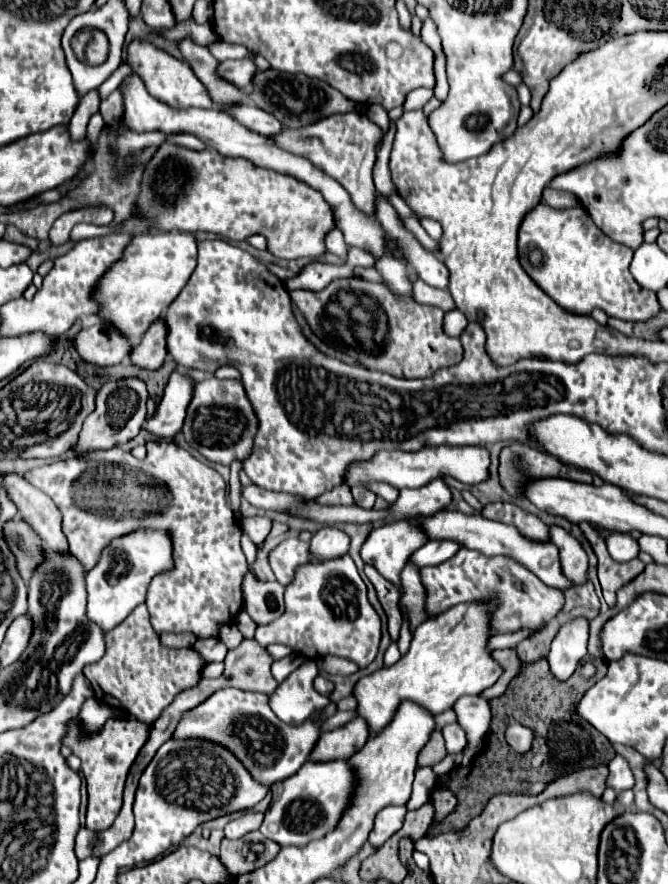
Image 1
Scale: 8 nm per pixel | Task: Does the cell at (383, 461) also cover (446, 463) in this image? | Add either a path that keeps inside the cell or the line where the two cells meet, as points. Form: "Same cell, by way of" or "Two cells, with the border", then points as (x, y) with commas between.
Same cell, by way of (419, 475)

